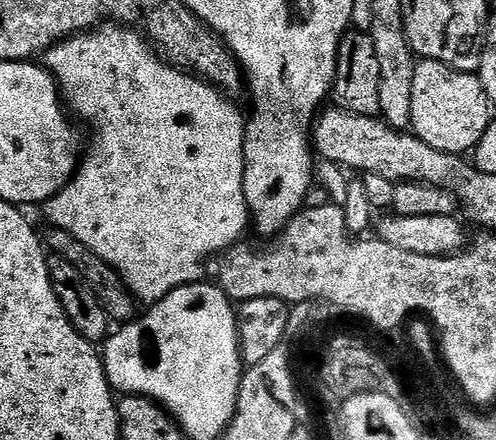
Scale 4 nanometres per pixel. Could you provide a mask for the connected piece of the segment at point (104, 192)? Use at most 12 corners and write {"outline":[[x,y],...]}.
{"outline":[[136,29],[47,49],[50,223],[144,305],[244,239],[245,116]]}

